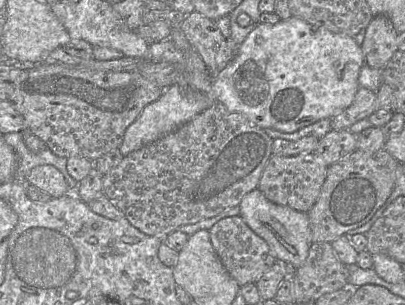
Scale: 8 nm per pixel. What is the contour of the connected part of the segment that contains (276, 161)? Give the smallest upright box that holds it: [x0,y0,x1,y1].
[257,153,328,214]

